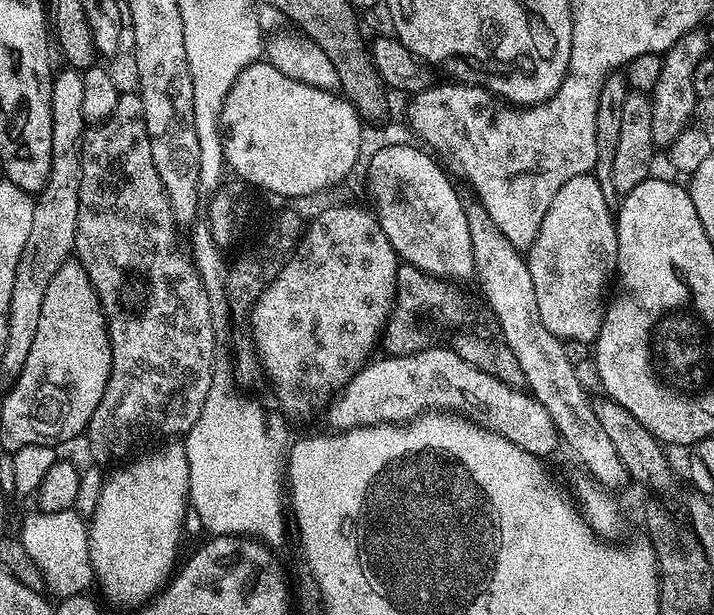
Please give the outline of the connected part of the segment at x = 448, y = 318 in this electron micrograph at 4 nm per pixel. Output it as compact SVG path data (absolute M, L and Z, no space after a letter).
M401 263L397 267L395 298L392 312L385 323L380 342L384 352L390 356L412 356L424 349L439 347L449 334L453 335L464 322L464 302L456 287L426 271L418 270L413 264Z

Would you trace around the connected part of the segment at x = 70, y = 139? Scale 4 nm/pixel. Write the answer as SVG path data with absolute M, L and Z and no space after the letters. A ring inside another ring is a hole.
M61 67L52 78L50 90L50 118L52 133L50 134L50 178L46 186L35 197L32 205L32 221L30 234L26 238L26 246L22 250L22 258L14 266L14 290L10 295L8 311L8 344L2 349L4 368L11 374L19 374L26 362L26 354L30 354L30 346L34 343L34 333L38 330L38 317L42 314L42 298L46 295L46 286L54 279L54 274L62 270L68 260L73 259L78 230L78 190L82 180L82 162L80 161L80 143L84 137L86 121L82 114L82 82L83 75L75 68Z

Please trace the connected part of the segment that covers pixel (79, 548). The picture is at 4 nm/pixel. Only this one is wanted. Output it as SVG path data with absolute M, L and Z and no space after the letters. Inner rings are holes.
M75 509L33 512L25 518L20 532L18 531L18 539L29 551L30 558L38 563L38 568L42 570L47 591L56 594L58 598L85 593L96 578L90 560L88 527L85 519Z

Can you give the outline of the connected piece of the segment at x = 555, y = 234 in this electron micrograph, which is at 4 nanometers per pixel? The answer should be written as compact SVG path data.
M592 174L570 178L570 182L566 182L562 186L562 190L558 190L558 194L554 194L554 202L550 202L550 210L546 210L546 218L542 218L542 226L538 230L538 234L534 238L532 247L526 256L530 278L534 282L534 294L538 297L538 314L542 314L542 326L546 326L546 330L550 330L550 334L554 334L558 339L563 341L577 340L585 346L591 345L595 341L598 330L604 321L604 310L606 307L606 292L604 296L604 287L607 284L609 287L610 277L616 271L617 254L618 238L616 237L616 221L614 219L613 209L606 202L606 198L602 194L602 186L596 180L595 175Z

